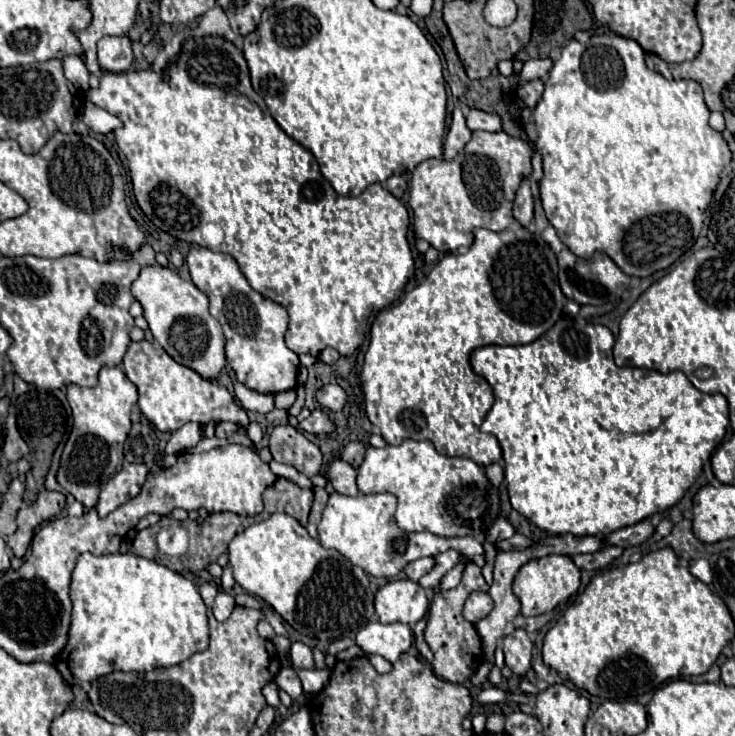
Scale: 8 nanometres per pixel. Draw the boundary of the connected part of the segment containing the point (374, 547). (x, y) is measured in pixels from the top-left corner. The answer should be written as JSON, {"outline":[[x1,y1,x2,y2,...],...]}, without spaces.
{"outline":[[330,494,328,504,322,512,322,520,318,524,318,540,324,548,338,550,344,558,348,558,354,566,360,566,366,574,394,578,398,576,406,564,424,558,436,556,440,552,455,549,466,556,470,556,476,564,484,566,484,548,474,538,440,538,432,536,428,530,424,532,406,532,398,528,394,520,396,510,396,496,392,494,360,494,360,496,344,496,344,494]]}

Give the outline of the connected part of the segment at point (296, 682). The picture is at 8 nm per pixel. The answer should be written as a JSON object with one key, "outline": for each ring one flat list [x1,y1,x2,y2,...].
{"outline":[[282,668,280,674,276,676,276,684,278,684,284,692,288,692,294,700,296,700,298,696,302,696,300,678,298,678,298,674,296,674,292,668]]}

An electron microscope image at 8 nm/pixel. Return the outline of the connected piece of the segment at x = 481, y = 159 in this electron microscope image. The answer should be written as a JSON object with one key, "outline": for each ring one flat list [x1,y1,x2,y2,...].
{"outline":[[472,132,472,140,450,162,430,158,416,166,410,180,412,230,440,254,472,244,472,228,502,232,514,224,512,204,520,180,530,176,532,148,526,140,500,132]]}

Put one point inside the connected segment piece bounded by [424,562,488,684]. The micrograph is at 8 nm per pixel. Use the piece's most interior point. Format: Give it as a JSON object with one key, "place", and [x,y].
{"place":[454,642]}

